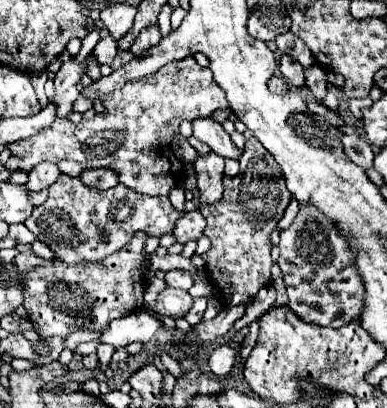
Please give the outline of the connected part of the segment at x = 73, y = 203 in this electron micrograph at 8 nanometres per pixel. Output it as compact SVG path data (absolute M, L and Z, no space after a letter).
M60 175L60 179L50 187L48 199L34 209L32 217L24 225L36 235L36 239L44 241L58 259L76 263L84 259L98 261L116 253L140 229L158 237L170 233L180 215L184 215L184 211L176 211L166 195L142 195L122 183L100 191L88 187L80 177Z

